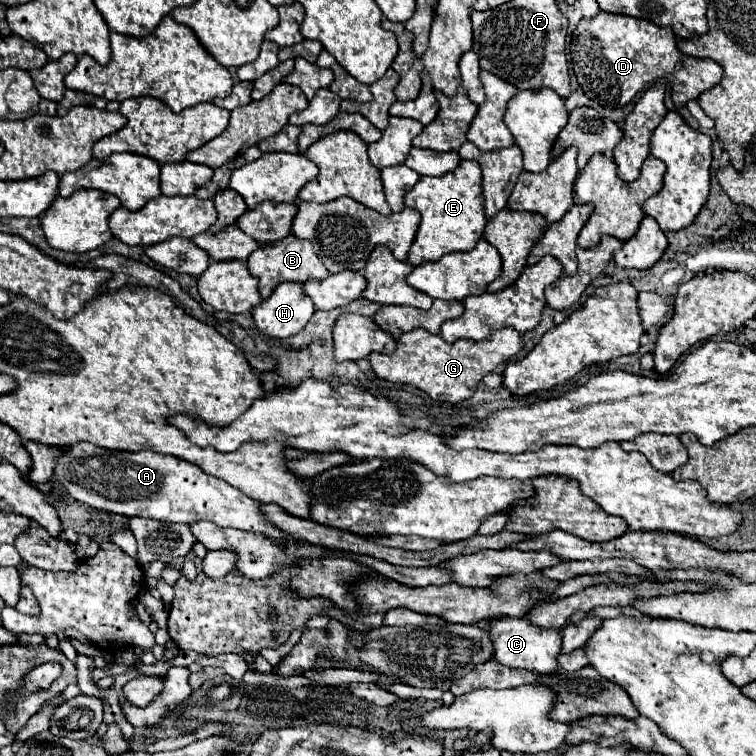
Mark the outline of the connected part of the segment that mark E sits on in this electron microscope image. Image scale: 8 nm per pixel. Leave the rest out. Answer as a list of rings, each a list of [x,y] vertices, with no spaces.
[[[460,161],[460,165],[442,177],[420,177],[412,191],[406,193],[404,205],[418,209],[422,215],[416,239],[410,247],[408,261],[420,265],[436,261],[452,251],[470,251],[482,239],[486,227],[482,171],[476,161]]]

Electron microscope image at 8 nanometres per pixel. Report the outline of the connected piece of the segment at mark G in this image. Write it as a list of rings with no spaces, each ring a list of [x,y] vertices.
[[[504,327],[492,333],[492,337],[486,341],[462,339],[456,343],[446,343],[440,335],[432,335],[426,329],[412,329],[398,339],[398,347],[392,355],[372,353],[370,363],[380,379],[422,389],[434,401],[458,403],[472,397],[482,377],[496,369],[500,363],[514,357],[522,345],[522,335],[512,327]]]

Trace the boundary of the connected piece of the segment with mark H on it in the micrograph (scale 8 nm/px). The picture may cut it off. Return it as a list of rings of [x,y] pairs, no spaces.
[[[280,283],[280,285],[272,291],[272,295],[270,295],[266,301],[262,301],[260,305],[256,305],[254,311],[252,311],[254,321],[256,321],[256,327],[258,327],[262,333],[266,333],[266,335],[270,335],[270,337],[278,337],[278,339],[292,337],[292,335],[300,333],[300,331],[306,327],[306,323],[310,321],[312,313],[314,313],[314,303],[312,303],[312,299],[302,291],[302,285],[300,285],[300,283]]]

